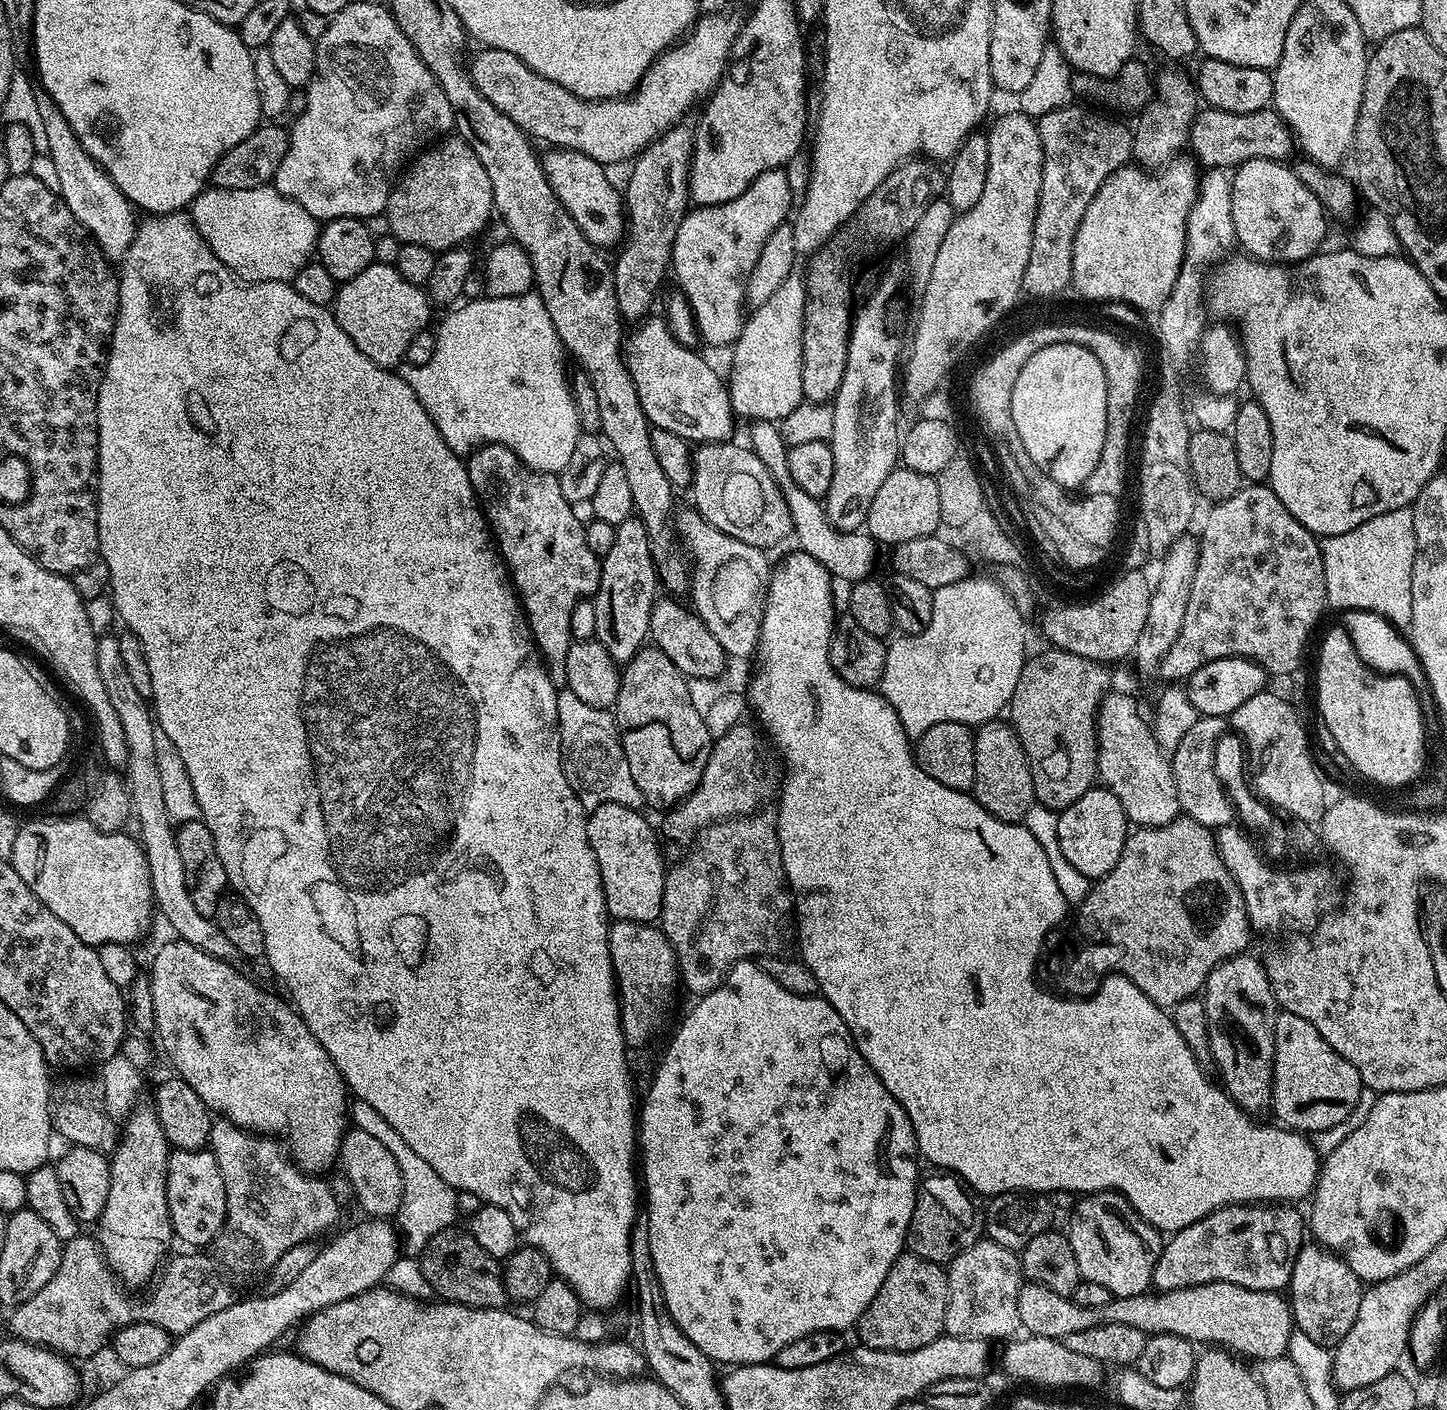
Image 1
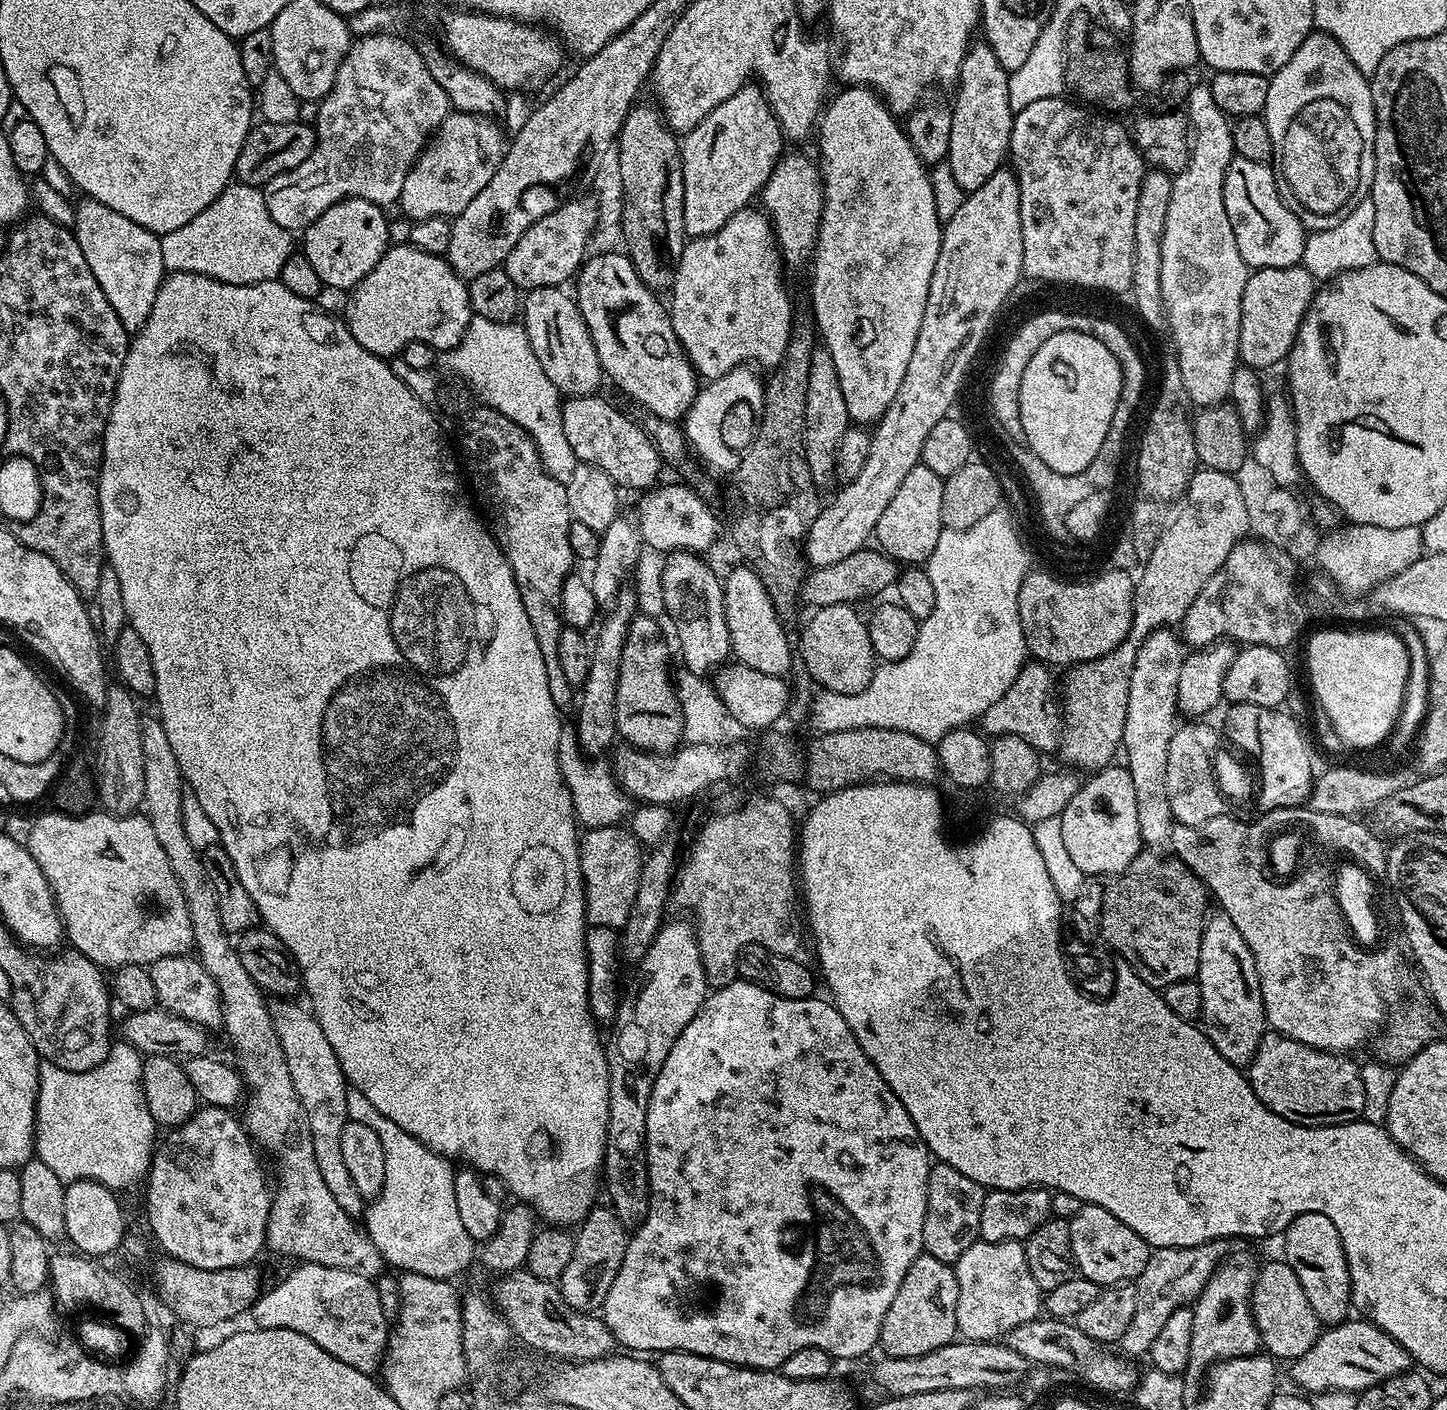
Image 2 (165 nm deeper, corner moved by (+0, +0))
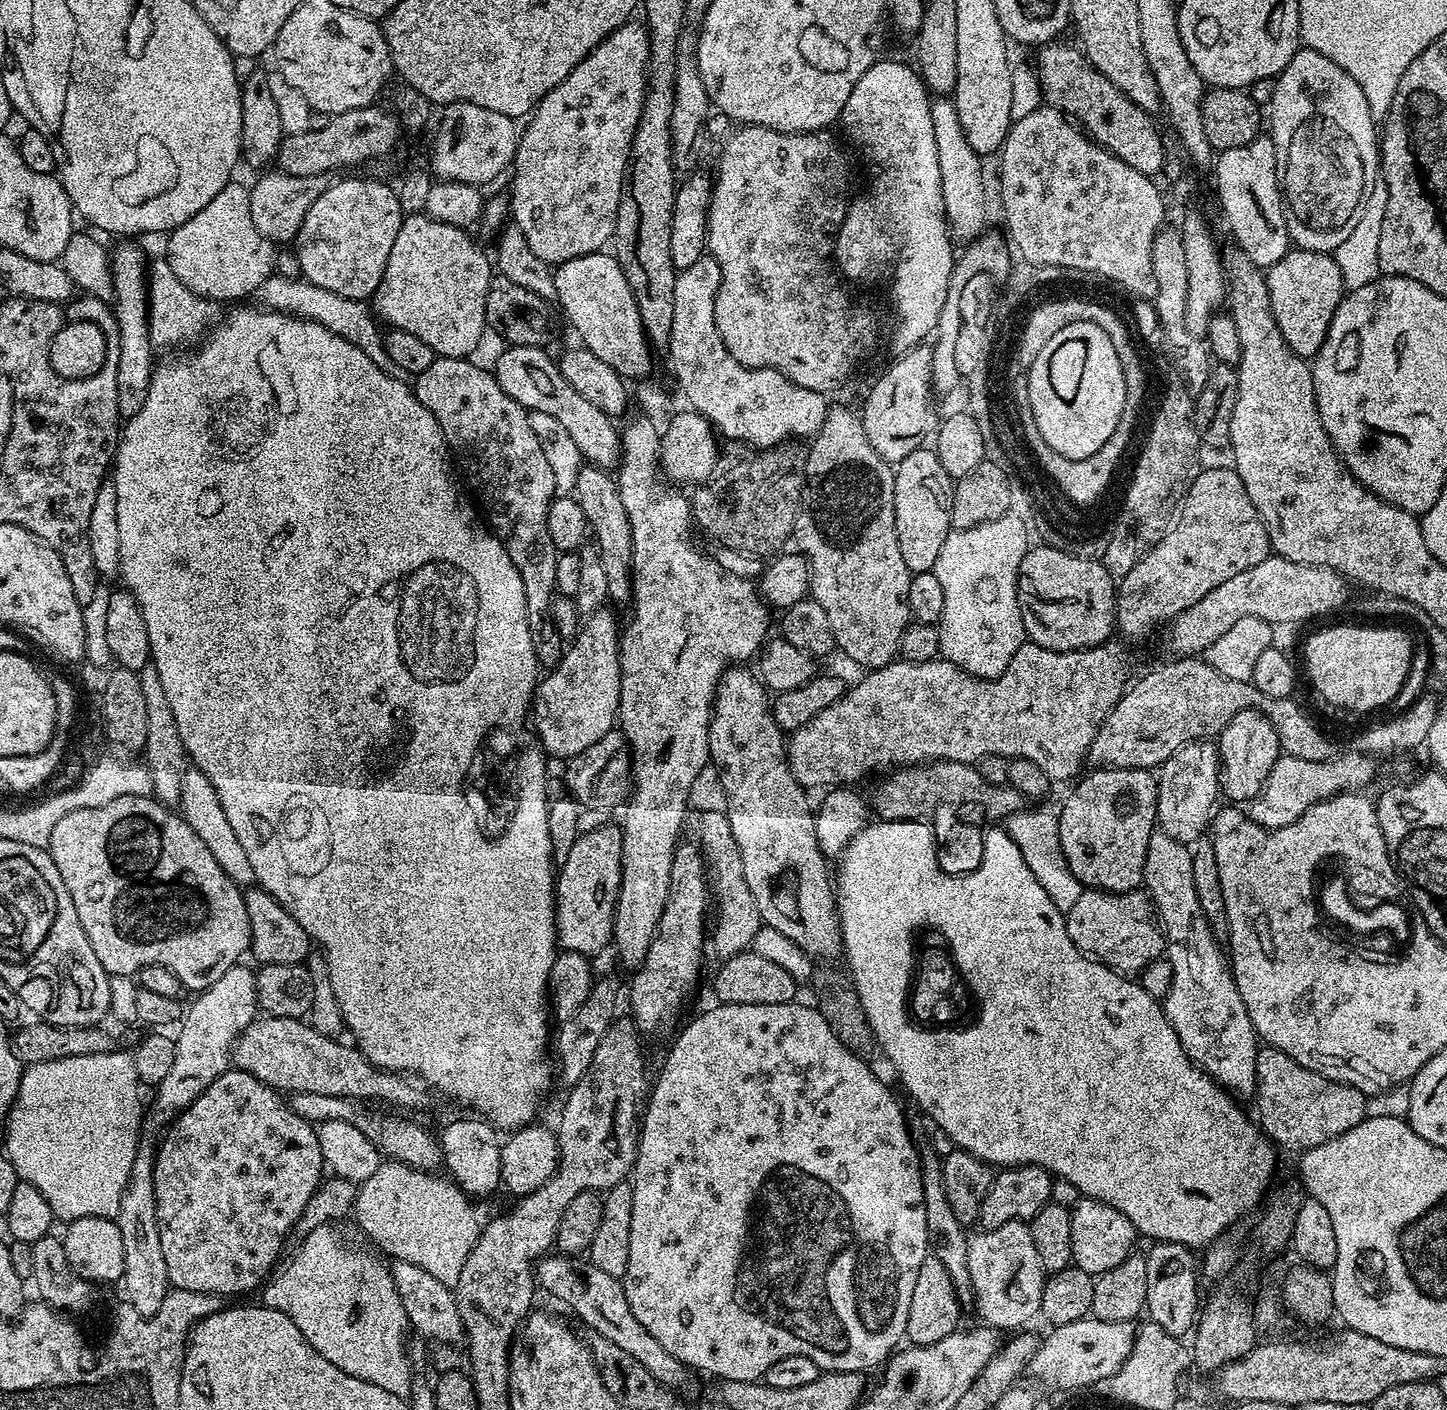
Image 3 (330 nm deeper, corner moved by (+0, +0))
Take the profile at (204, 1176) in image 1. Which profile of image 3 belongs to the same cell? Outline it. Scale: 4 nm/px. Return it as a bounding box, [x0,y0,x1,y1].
[154,1070,326,1298]

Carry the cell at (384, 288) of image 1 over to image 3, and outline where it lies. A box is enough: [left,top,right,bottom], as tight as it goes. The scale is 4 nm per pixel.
[370,214,494,357]

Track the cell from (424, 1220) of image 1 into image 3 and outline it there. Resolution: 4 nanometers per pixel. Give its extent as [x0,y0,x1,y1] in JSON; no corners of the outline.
[354,1159,482,1289]

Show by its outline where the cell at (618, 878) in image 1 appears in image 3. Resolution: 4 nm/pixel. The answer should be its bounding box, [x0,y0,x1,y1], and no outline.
[556,824,623,954]

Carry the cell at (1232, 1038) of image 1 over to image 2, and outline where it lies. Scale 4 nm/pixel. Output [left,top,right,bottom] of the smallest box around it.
[1194,912,1266,1064]

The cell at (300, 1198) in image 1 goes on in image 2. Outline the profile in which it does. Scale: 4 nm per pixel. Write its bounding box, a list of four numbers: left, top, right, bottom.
[140,715,386,1278]

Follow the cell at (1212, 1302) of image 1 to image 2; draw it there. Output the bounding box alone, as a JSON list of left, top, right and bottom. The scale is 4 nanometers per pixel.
[1250,1258,1322,1362]

